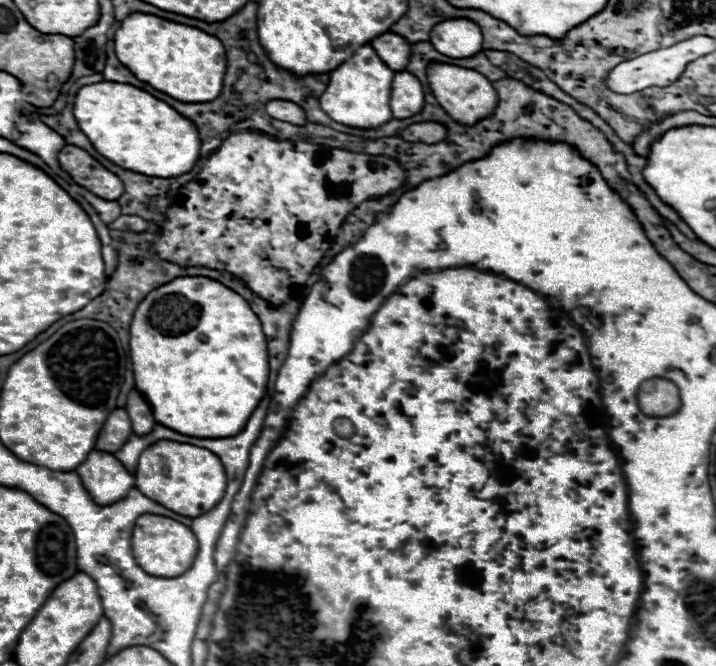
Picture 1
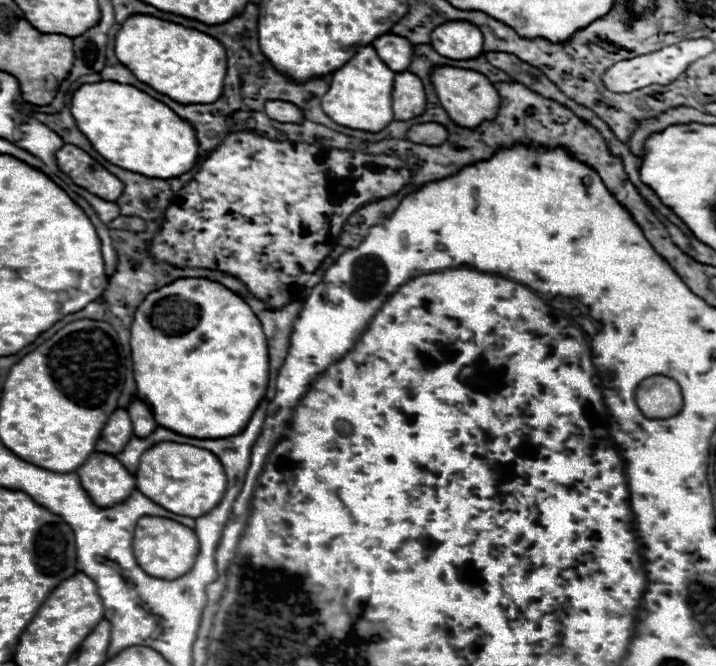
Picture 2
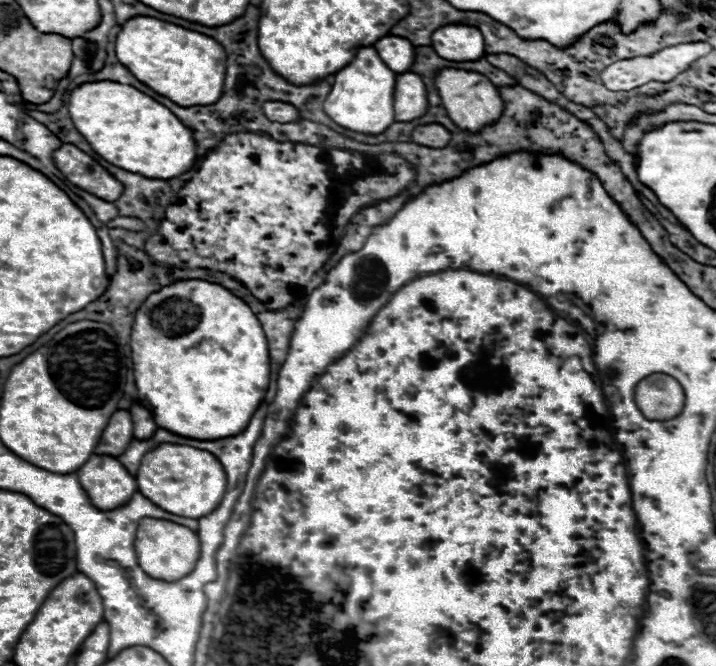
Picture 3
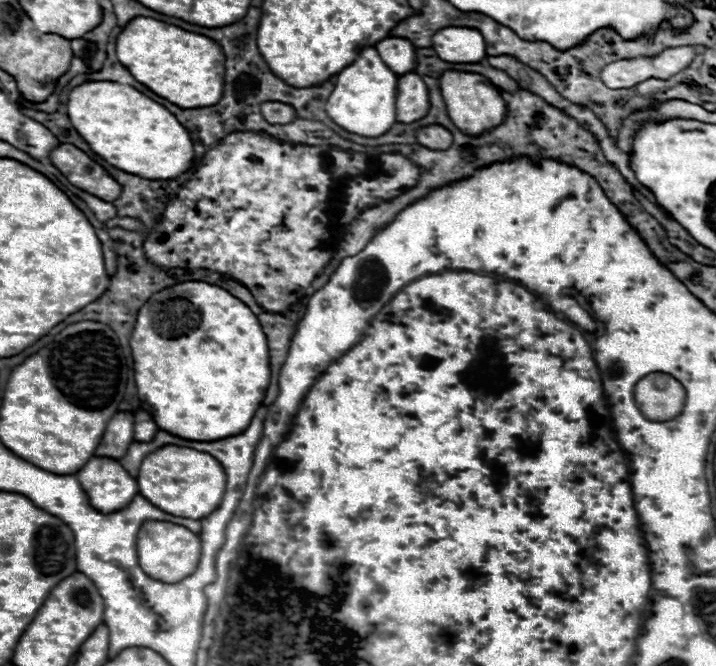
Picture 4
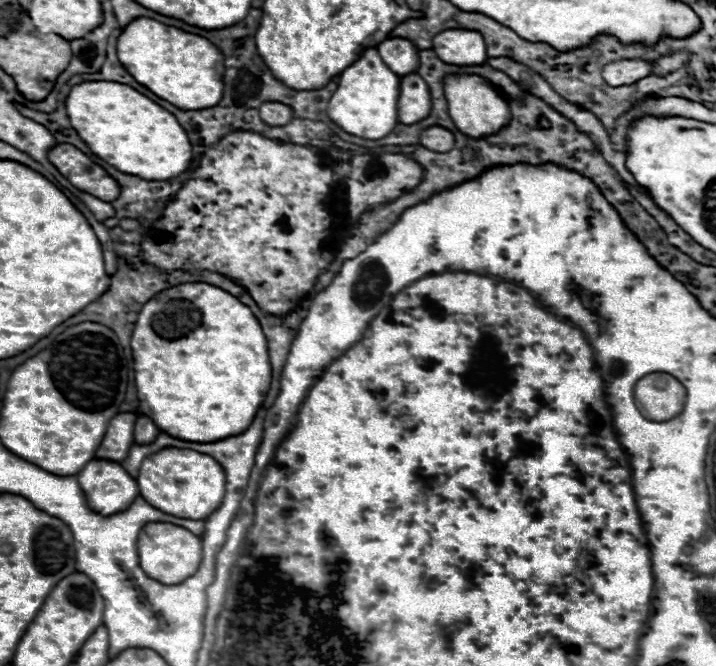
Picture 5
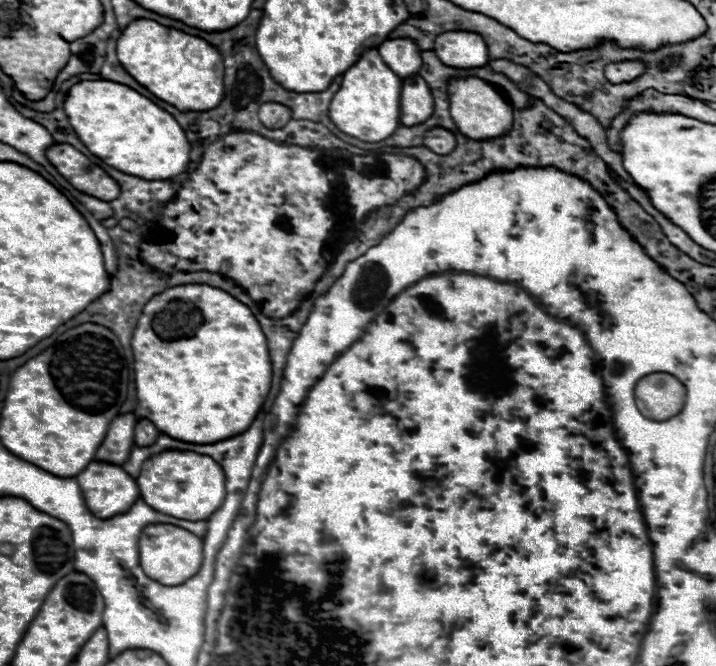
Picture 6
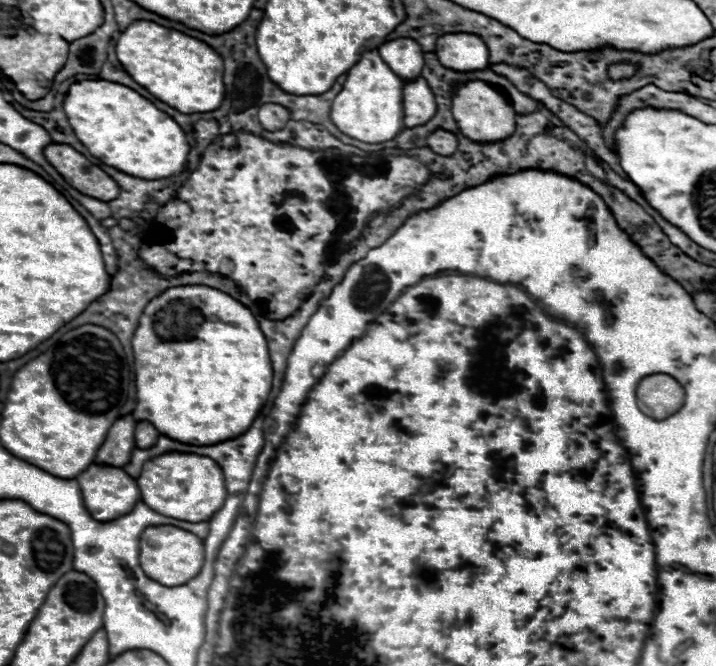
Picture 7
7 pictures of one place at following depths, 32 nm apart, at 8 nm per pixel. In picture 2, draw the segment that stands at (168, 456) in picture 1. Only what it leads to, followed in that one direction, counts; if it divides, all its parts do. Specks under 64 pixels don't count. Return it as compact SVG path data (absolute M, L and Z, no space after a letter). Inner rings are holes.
M160 442L142 454L136 472L136 488L146 498L174 514L198 518L208 514L222 500L226 490L226 472L218 456L204 448L176 442Z

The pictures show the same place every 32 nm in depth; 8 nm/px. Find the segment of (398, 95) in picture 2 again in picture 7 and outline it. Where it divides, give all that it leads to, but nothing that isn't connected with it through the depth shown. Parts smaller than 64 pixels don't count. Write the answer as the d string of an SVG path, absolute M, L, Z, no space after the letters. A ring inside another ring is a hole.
M414 78L414 80L404 80L404 92L402 92L402 102L404 102L404 126L414 128L432 114L436 114L436 100L430 90L430 86L424 82L424 78Z

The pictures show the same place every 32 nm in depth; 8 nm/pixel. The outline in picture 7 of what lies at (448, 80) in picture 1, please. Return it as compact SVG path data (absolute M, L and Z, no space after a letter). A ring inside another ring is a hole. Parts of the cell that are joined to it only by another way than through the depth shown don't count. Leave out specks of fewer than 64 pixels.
M468 80L456 86L452 96L452 116L458 124L458 130L466 138L472 138L476 142L492 142L492 140L506 138L516 128L514 106L502 94L498 94L490 84L482 80Z

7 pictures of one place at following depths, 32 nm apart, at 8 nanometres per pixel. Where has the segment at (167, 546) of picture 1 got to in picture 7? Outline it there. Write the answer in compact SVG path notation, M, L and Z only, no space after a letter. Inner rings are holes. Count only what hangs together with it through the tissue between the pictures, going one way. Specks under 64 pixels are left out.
M150 526L140 536L140 566L142 570L164 586L182 586L192 580L200 568L204 558L204 546L198 536L188 530L176 526Z

